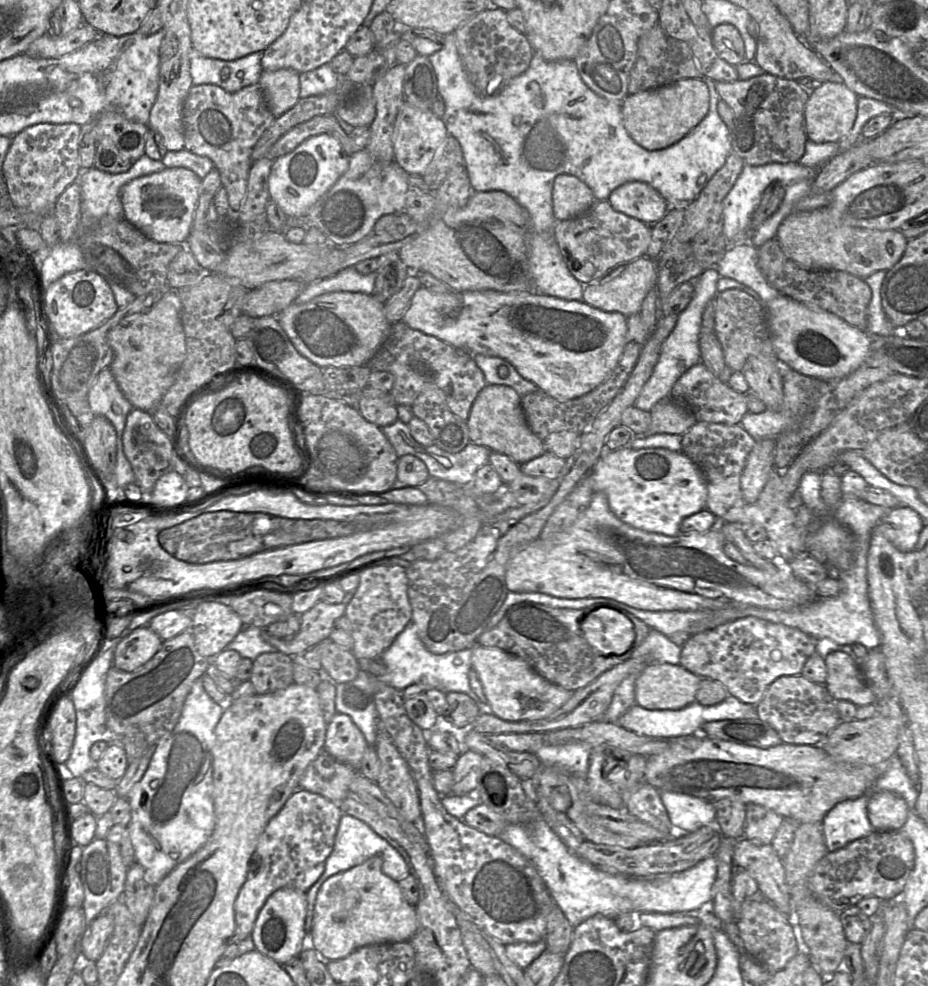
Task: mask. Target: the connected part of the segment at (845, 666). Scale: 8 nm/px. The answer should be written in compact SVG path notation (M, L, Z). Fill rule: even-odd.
M840 649L820 650L827 670L824 683L834 700L847 700L856 706L873 704L876 701L858 668L849 654Z

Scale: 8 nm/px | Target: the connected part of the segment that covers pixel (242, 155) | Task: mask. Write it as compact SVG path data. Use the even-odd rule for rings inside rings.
M259 83L244 87L235 93L228 93L224 91L222 88L220 88L219 86L212 85L212 84L202 84L202 85L196 85L196 86L193 85L189 91L189 94L183 106L184 148L192 152L193 154L204 156L211 159L211 161L214 164L214 168L216 168L219 171L222 186L225 188L227 192L229 210L231 212L239 212L242 202L244 200L244 197L246 195L249 171L252 166L252 159L251 159L252 150L255 144L257 143L257 141L260 139L260 137L264 133L264 131L267 128L269 128L269 126L273 123L275 119L276 118L271 113L271 111L269 110L266 104L266 101Z

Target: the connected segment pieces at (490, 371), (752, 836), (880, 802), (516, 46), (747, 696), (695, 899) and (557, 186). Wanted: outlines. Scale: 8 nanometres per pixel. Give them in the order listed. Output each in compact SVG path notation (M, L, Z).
M475 354L473 359L482 370L487 384L509 386L520 397L538 390L533 382L523 378L514 366L503 358Z
M747 804L743 838L754 843L770 844L783 817L758 804Z
M880 791L870 796L867 811L873 830L899 830L907 819L909 807L900 795Z
M489 6L464 22L454 34L463 67L481 96L495 95L530 66L534 50L525 33L512 27L507 12L501 8Z
M747 616L690 636L681 646L679 665L700 678L719 681L729 695L756 705L774 680L782 676L799 675L804 663L815 651L815 639L799 629Z
M534 803L532 811L532 819L524 824L507 824L498 837L517 849L534 865L553 901L573 927L595 915L616 919L623 913L675 914L704 911L709 906L717 872L714 855L674 874L647 877L613 875L597 869L573 853L548 826Z
M561 174L554 180L552 202L555 218L564 221L583 214L597 201L583 181L572 175Z

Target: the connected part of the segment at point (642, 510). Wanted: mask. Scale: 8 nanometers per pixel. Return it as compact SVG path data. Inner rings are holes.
M665 448L607 450L586 475L593 492L604 492L610 510L622 522L650 533L676 536L682 520L706 508L705 478L682 451Z

